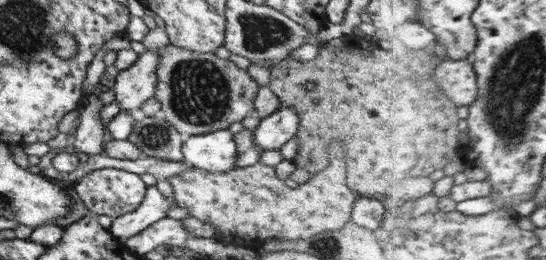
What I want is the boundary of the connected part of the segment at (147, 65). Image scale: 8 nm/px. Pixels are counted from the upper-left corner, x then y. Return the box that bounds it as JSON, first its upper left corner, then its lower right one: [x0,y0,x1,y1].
[115,49,160,111]

